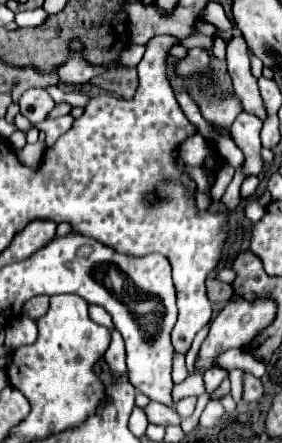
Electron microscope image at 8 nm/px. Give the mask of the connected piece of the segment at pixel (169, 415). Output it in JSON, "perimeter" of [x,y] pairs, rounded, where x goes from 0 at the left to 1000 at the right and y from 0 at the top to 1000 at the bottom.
{"perimeter":[[[532,905],[525,919],[511,919],[518,937],[525,937],[525,950],[546,955],[546,959],[638,959],[638,937],[596,919],[596,914],[574,914],[574,910],[553,910],[553,905]]]}

